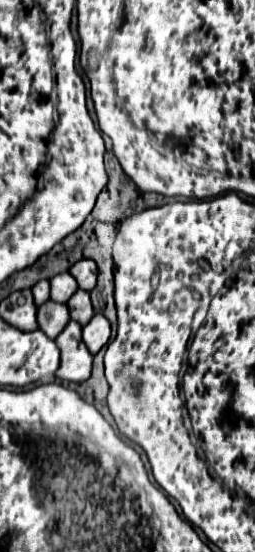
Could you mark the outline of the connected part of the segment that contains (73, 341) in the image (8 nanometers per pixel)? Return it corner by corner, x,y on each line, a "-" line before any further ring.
69,321
69,325
61,331
55,343
61,351
61,365
55,377
73,383
87,381
91,375
93,355
89,353
89,349
81,339
81,325
77,321

